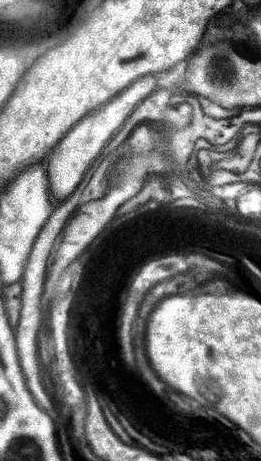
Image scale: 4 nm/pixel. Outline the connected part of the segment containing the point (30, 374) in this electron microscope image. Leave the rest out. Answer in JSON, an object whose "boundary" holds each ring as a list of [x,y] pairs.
{"boundary":[[[76,198],[62,199],[52,208],[47,223],[39,232],[39,237],[32,246],[31,257],[27,260],[26,273],[21,279],[23,285],[23,309],[19,325],[16,327],[17,348],[19,349],[19,365],[23,369],[23,377],[27,381],[27,389],[31,389],[31,397],[39,401],[44,411],[52,412],[53,395],[45,384],[45,371],[41,368],[41,326],[47,323],[47,305],[45,309],[45,289],[49,284],[49,270],[52,267],[53,256],[61,243],[64,231],[68,229],[69,222],[79,211],[79,203]]]}

